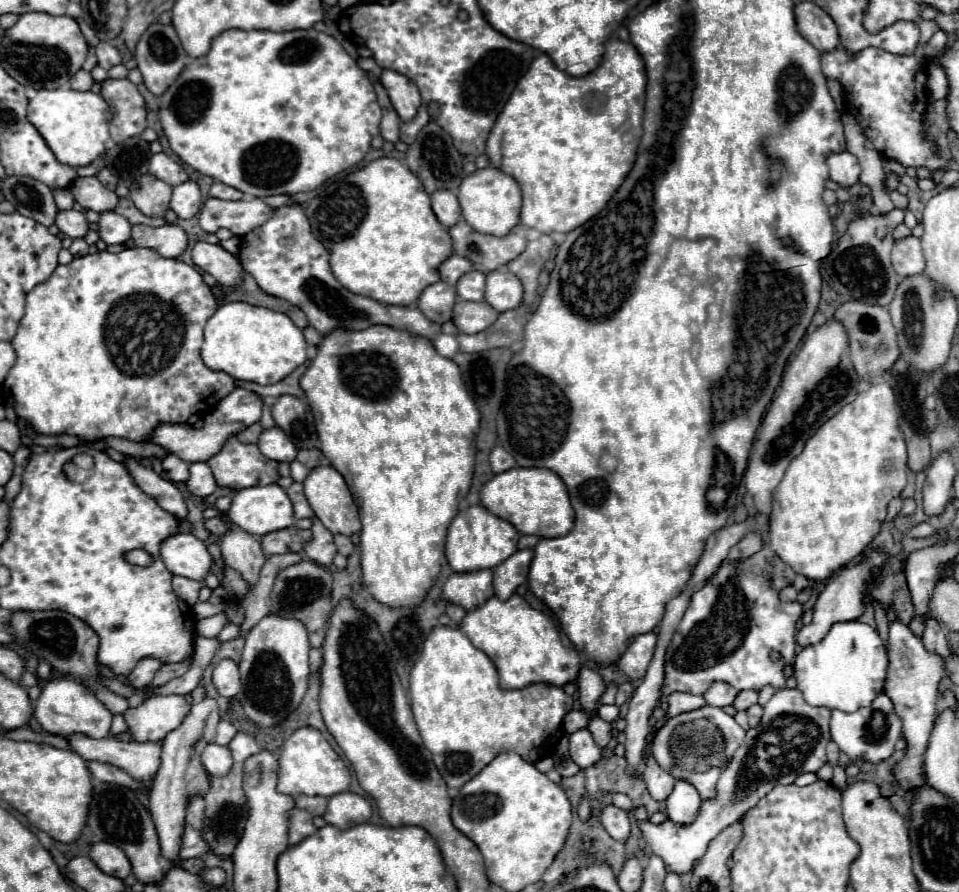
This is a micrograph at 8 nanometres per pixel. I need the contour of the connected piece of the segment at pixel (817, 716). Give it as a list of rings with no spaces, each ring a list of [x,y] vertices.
[[[798,688],[776,690],[776,694],[764,706],[762,722],[746,732],[744,744],[736,750],[728,768],[722,772],[718,782],[718,796],[714,800],[702,802],[700,814],[692,824],[680,826],[672,820],[666,820],[658,826],[650,822],[638,824],[646,840],[646,850],[650,854],[658,854],[664,860],[668,872],[690,872],[706,852],[708,842],[748,812],[738,810],[738,804],[750,808],[774,786],[792,784],[796,776],[804,772],[816,772],[822,764],[826,764],[826,744],[830,740],[828,722],[830,710],[810,706]]]

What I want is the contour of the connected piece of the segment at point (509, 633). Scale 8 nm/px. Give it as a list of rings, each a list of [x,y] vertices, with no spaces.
[[[512,594],[508,600],[488,598],[482,606],[468,610],[460,628],[470,642],[488,654],[500,674],[500,686],[506,690],[526,688],[534,682],[564,686],[572,682],[580,670],[580,654],[572,646],[562,644],[562,634],[552,616],[532,608],[522,596]]]

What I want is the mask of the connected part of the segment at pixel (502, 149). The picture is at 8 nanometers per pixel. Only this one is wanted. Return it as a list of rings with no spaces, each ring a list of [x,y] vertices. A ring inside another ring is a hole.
[[[608,40],[606,42],[606,56],[602,60],[602,64],[586,74],[586,76],[570,76],[562,70],[558,70],[550,58],[546,54],[540,54],[538,58],[534,58],[534,62],[530,64],[528,72],[518,80],[518,86],[514,90],[514,94],[510,96],[510,100],[506,102],[502,114],[498,116],[490,136],[488,136],[488,144],[486,144],[486,154],[490,158],[490,164],[496,166],[498,170],[510,174],[512,178],[516,178],[516,182],[522,188],[522,212],[520,212],[520,224],[528,226],[528,228],[536,228],[542,234],[552,234],[552,232],[570,232],[578,226],[582,226],[582,222],[588,222],[590,218],[594,218],[606,204],[608,200],[614,196],[614,192],[618,190],[618,186],[624,182],[626,174],[632,170],[634,166],[634,158],[636,158],[636,148],[638,148],[638,140],[642,136],[642,114],[644,114],[644,98],[646,98],[646,70],[644,70],[644,62],[642,56],[638,54],[638,50],[634,50],[634,46],[630,42],[622,42],[622,40]]]

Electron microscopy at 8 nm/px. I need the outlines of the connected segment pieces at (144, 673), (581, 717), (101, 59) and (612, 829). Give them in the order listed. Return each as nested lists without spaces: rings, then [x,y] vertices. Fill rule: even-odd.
[[[144,658],[144,660],[140,660],[136,664],[136,668],[128,676],[128,686],[132,686],[132,688],[144,688],[144,686],[148,686],[162,664],[164,662],[160,662],[156,658]]]
[[[572,710],[564,718],[564,730],[568,734],[574,734],[574,730],[582,730],[588,724],[588,716],[582,710]]]
[[[100,42],[94,50],[96,50],[96,56],[98,56],[98,64],[106,70],[122,62],[122,54],[118,52],[118,48],[108,44],[108,42]]]
[[[608,804],[608,806],[604,806],[600,810],[598,820],[614,840],[618,840],[618,842],[628,840],[628,836],[630,836],[630,820],[628,820],[628,814],[624,810],[620,810],[614,804]]]

